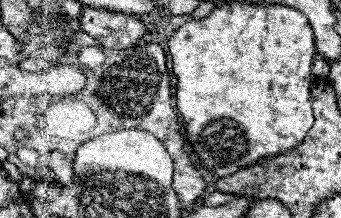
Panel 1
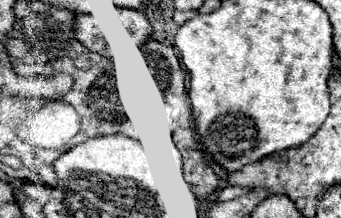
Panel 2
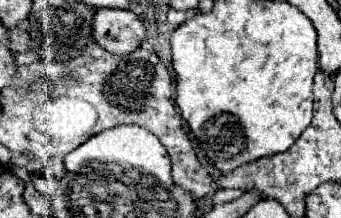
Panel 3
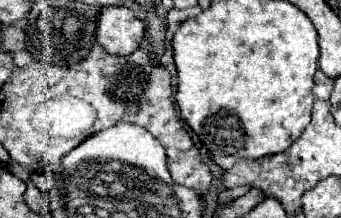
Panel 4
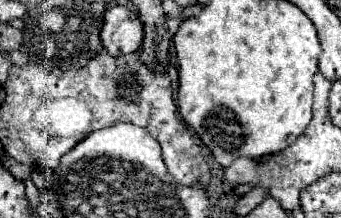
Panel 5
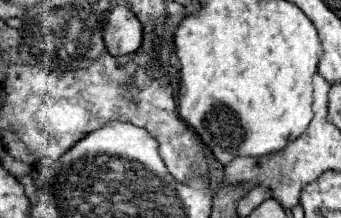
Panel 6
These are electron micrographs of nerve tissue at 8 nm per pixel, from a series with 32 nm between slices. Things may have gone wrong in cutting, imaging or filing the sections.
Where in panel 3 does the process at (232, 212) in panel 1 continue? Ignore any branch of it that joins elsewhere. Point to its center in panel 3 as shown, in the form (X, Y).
(223, 216)

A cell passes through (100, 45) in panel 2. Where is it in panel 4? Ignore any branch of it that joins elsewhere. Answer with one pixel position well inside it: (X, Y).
(120, 32)

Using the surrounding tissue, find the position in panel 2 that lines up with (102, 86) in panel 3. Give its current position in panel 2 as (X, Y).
(90, 91)

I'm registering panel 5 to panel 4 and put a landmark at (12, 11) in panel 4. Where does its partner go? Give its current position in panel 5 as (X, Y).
(12, 11)

